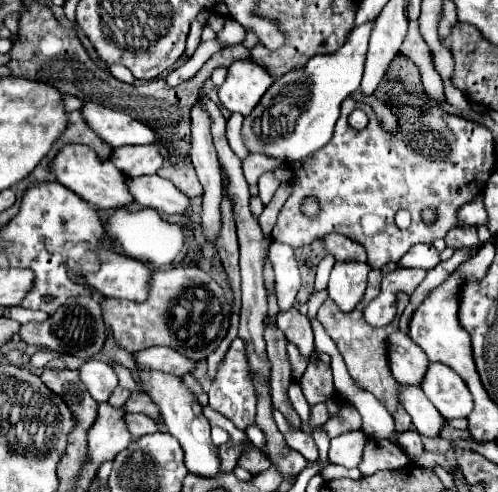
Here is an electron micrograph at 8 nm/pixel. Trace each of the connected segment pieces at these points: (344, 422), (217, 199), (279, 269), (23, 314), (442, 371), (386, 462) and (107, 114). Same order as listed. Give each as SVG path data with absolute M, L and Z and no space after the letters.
M349 412L349 414L339 414L339 416L333 416L329 418L325 424L323 424L323 430L327 432L329 438L335 438L339 434L345 434L345 432L353 432L359 428L359 414L355 412Z
M195 102L191 106L191 160L195 166L195 172L199 176L199 182L203 186L203 230L211 242L217 240L219 228L221 228L221 214L219 214L219 204L221 204L221 194L223 194L223 184L221 184L221 168L217 160L217 152L213 146L213 136L211 136L211 116L205 112L201 102Z
M273 240L269 248L269 258L275 270L275 280L277 280L275 288L277 288L279 308L281 312L287 312L293 306L295 296L299 292L299 266L295 262L293 248Z
M17 306L17 308L5 308L5 312L3 312L7 318L11 318L11 320L17 320L19 324L21 322L43 322L43 320L47 320L49 316L47 314L43 314L43 312L35 312L35 310L27 310L27 308L21 308L21 306Z
M431 364L423 380L423 392L447 420L467 418L473 412L473 396L467 384L449 366Z
M375 438L367 440L363 462L359 464L363 476L371 476L379 470L399 470L403 466L407 466L407 456L397 444Z
M87 104L83 110L87 124L113 148L119 146L135 146L135 144L155 144L159 136L147 124L131 118L121 110L111 110L99 104Z

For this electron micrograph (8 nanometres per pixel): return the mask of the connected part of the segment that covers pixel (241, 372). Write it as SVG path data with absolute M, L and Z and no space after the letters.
M235 338L225 354L225 358L221 360L219 368L217 368L217 376L211 382L211 390L209 390L209 406L217 412L221 412L225 418L229 418L237 428L245 430L247 426L255 424L255 390L253 390L253 382L249 376L249 366L247 366L247 358L245 358L245 346L241 338Z

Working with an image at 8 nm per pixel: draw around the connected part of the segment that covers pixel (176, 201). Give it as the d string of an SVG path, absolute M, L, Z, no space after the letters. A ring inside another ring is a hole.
M161 176L127 178L129 190L143 208L153 208L159 214L187 214L191 208L189 196L185 196L171 180Z

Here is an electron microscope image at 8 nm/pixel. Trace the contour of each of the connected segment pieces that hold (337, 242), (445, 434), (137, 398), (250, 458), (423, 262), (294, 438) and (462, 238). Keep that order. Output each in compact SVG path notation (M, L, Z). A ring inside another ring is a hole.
M327 234L321 240L325 244L327 254L331 254L337 262L367 262L365 250L357 242L351 242L341 234Z
M448 423L443 427L443 430L441 431L441 437L447 439L449 442L452 442L453 440L459 438L471 439L475 441L468 430L462 431L462 430L454 429L451 426L449 426Z
M133 390L129 400L125 402L125 408L129 412L143 412L151 418L155 418L157 422L161 422L161 414L159 414L159 408L151 402L151 398L145 394L145 392L139 392L139 390Z
M251 446L245 452L245 456L239 458L239 466L245 468L245 470L249 470L253 476L257 476L257 474L261 474L261 472L265 472L269 468L269 460L263 458L261 452L255 446Z
M415 244L407 256L399 260L399 266L403 268L423 268L431 270L439 264L439 252L433 244Z
M279 410L273 412L273 418L277 422L279 432L285 436L287 446L297 450L299 454L303 454L309 462L315 462L317 460L317 444L315 444L315 440L309 434L303 434L301 428L293 428Z
M459 226L455 230L449 230L449 234L445 236L445 242L449 242L449 246L453 250L459 250L459 248L479 250L479 246L481 246L475 226Z

